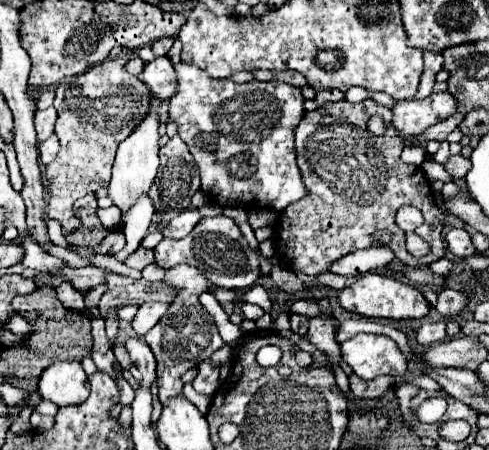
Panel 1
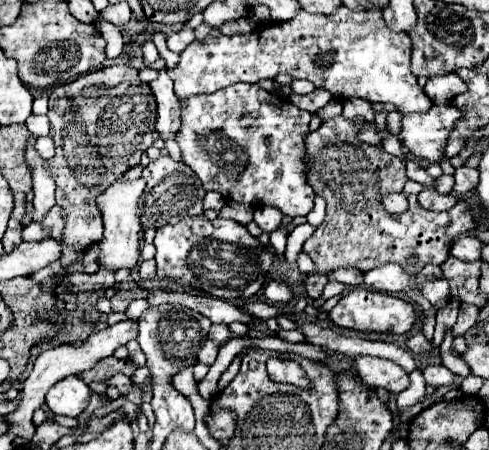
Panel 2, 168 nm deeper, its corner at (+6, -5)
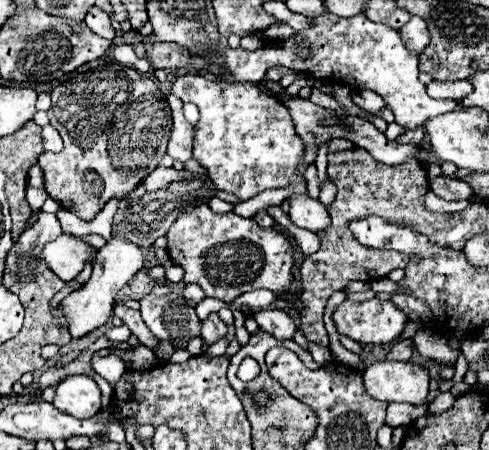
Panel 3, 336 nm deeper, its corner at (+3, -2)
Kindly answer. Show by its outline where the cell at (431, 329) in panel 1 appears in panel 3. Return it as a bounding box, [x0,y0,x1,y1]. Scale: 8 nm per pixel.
[387,339,413,361]

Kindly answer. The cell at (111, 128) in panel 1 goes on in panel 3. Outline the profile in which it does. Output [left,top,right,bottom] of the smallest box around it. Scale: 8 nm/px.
[39,65,173,221]

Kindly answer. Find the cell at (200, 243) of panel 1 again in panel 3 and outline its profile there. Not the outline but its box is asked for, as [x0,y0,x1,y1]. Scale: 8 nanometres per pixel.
[167,203,293,303]

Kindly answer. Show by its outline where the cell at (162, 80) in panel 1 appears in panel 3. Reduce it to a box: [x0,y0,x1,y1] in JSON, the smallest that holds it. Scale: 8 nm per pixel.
[167,93,195,161]

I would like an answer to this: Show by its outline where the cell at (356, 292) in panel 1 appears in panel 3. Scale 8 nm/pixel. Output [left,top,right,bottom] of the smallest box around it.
[333,297,407,345]

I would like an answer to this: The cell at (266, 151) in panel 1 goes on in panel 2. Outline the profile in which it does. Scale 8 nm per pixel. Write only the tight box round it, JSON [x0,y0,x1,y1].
[176,84,314,218]

